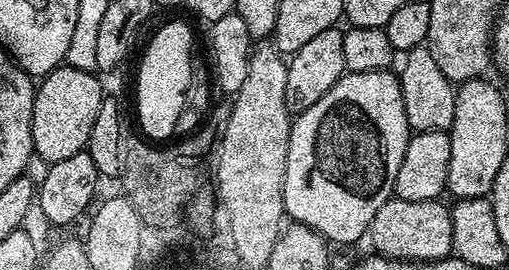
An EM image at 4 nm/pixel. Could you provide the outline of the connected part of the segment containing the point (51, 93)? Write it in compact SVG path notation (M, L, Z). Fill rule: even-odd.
M65 63L44 76L39 83L43 90L43 111L57 111L57 115L37 115L33 113L33 145L34 154L50 165L57 161L65 161L65 157L73 157L73 153L88 150L93 123L100 112L105 93L94 72L75 68Z

